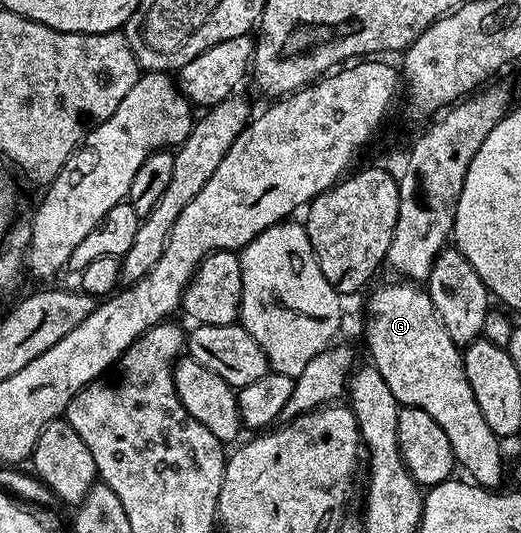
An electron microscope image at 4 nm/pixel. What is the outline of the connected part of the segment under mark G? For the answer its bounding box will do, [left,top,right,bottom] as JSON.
[365,282,505,489]

